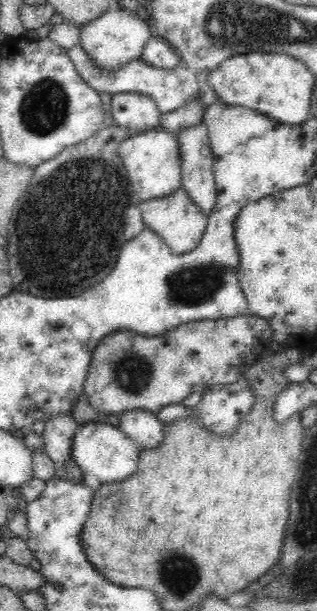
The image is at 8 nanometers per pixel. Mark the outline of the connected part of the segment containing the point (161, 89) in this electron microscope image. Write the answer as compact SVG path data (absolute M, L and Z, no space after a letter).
M79 42L72 49L68 50L68 55L81 79L91 88L98 92L110 92L112 95L119 92L134 92L150 96L158 106L159 112L163 114L173 112L189 101L199 101L201 97L199 95L201 86L197 81L197 72L185 67L183 64L177 64L173 69L162 69L148 65L139 58L129 61L117 72L107 73L107 71L101 71L93 63L93 59L83 53L81 43Z

